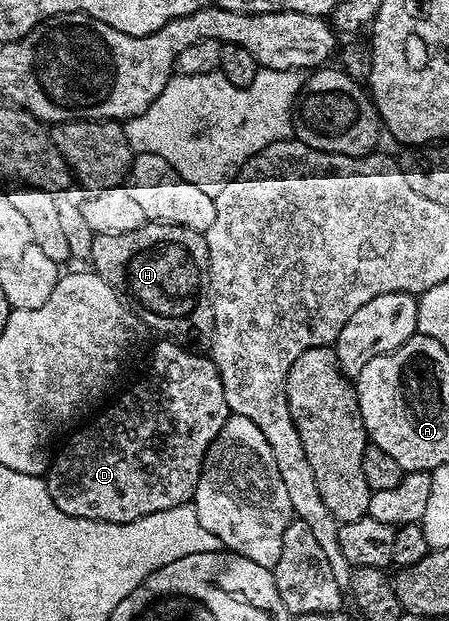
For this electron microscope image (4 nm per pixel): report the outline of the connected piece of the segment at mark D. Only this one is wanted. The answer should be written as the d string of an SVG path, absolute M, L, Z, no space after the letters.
M162 339L158 342L160 342L158 348L155 349L154 356L150 359L150 368L146 371L147 377L154 379L154 383L138 383L131 391L124 392L103 415L96 416L97 414L95 414L89 420L91 423L87 427L79 426L69 436L71 439L59 451L57 448L56 454L51 458L50 468L48 468L44 476L46 488L56 505L56 509L60 509L72 517L96 519L100 523L128 523L131 519L140 518L141 515L160 513L164 509L179 507L180 504L190 503L193 500L194 490L200 481L204 457L208 453L212 441L216 441L220 429L224 429L224 421L230 419L232 412L228 401L224 397L224 381L221 380L221 375L209 354L202 353L202 355L197 355L196 352L190 351L194 349L187 349L185 346L179 345L175 340L171 339Z

